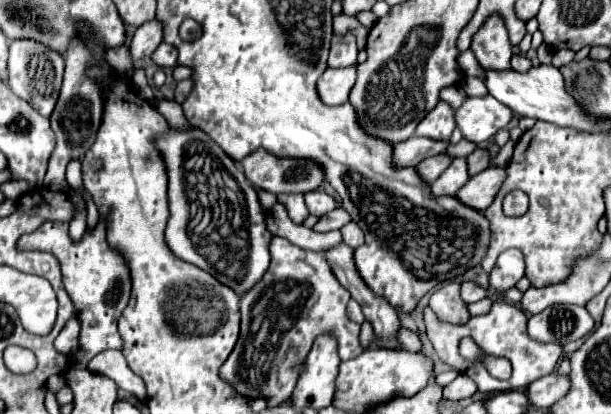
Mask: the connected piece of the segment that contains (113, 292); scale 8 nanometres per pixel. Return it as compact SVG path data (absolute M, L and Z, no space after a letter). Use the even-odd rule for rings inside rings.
M104 222L96 226L94 232L86 232L80 242L72 242L68 236L68 224L44 224L40 230L32 234L24 234L18 238L20 250L42 250L56 256L62 266L64 288L70 294L80 320L80 338L78 350L72 354L72 368L86 368L90 358L100 354L100 350L122 350L122 336L118 332L118 318L128 304L130 298L130 278L128 268L124 266L124 258L118 258L116 252L110 250L104 234Z

